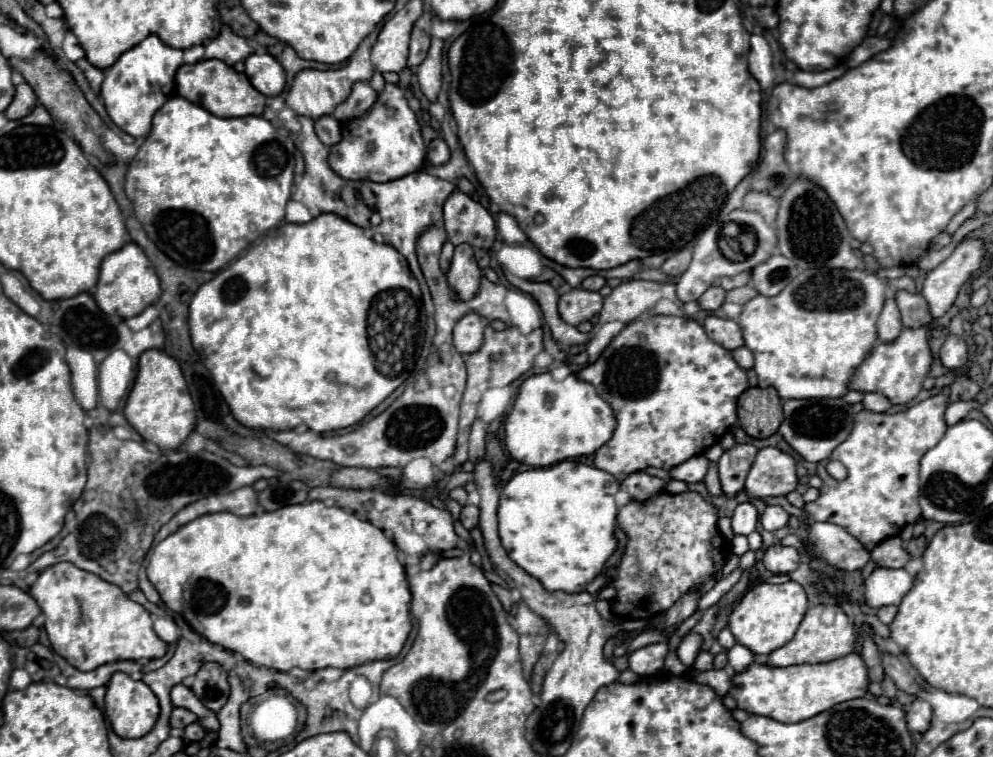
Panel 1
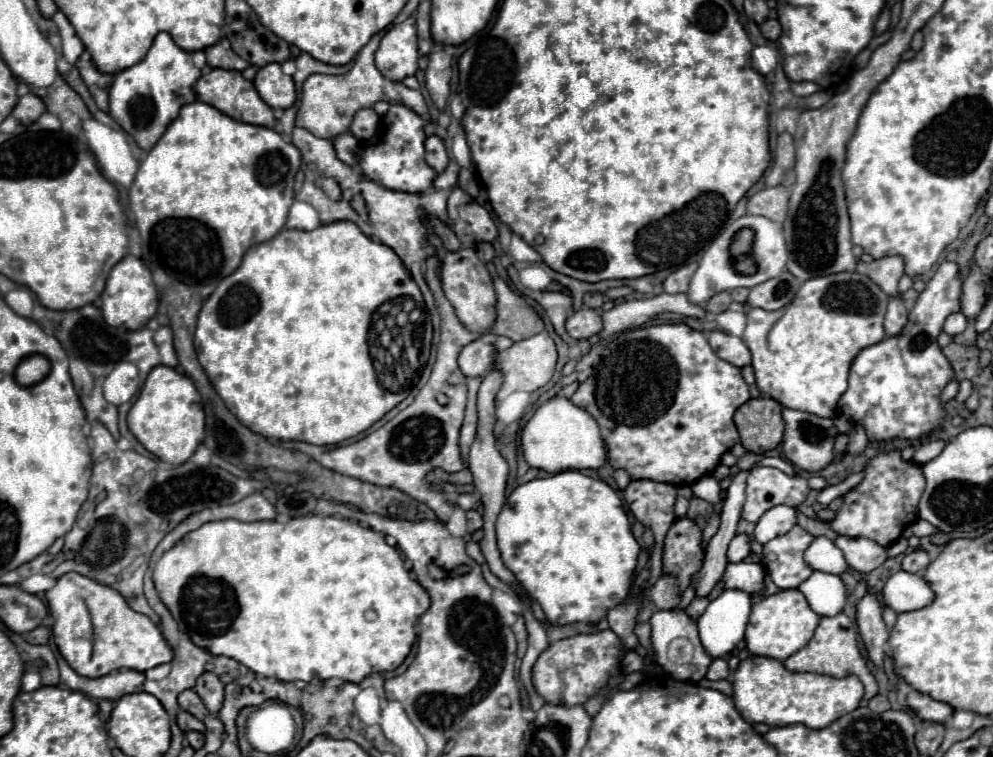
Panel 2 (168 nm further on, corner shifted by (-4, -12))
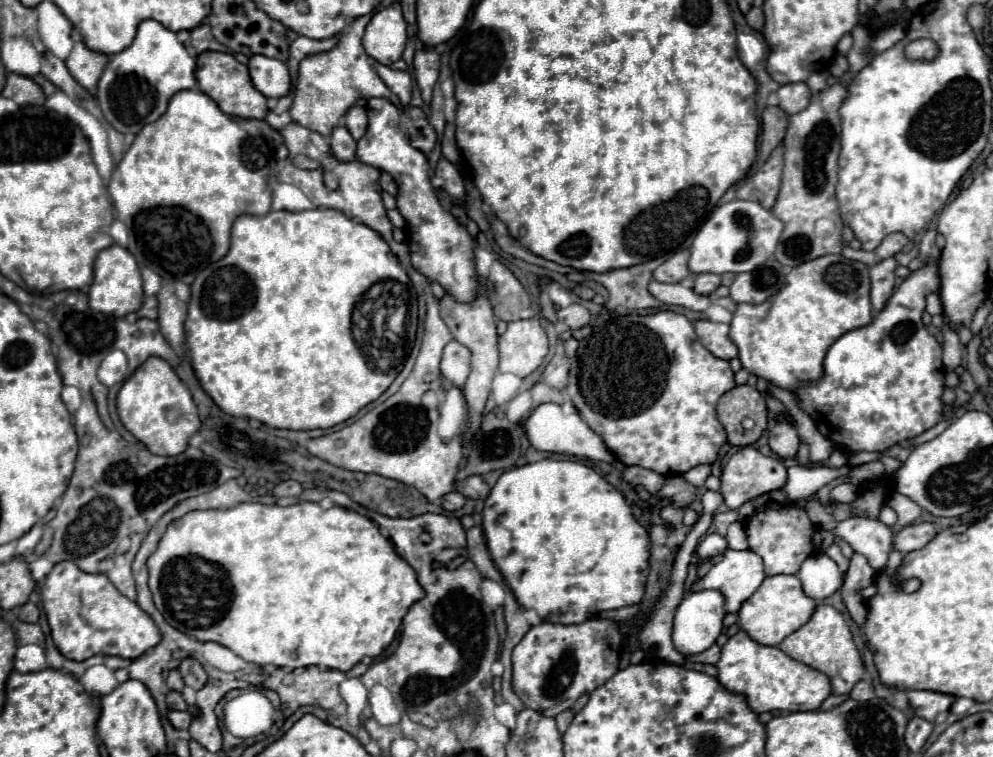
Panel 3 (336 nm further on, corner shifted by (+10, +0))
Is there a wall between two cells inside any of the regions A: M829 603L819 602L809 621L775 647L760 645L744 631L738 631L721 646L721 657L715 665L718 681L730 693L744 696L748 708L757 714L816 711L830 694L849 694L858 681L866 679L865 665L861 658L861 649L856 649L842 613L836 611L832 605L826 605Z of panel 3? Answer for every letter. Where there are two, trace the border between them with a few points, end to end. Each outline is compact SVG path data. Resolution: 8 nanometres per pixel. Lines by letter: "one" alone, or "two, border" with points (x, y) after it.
A: two, border (776, 647), (789, 656), (817, 670), (821, 670), (829, 678), (832, 693)

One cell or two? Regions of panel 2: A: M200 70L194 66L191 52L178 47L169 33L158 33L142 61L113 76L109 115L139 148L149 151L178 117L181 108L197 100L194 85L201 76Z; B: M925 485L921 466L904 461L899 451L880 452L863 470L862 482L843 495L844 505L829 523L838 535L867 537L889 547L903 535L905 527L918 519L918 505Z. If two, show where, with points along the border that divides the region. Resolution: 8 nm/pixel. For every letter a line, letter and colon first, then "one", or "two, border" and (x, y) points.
A: one
B: one

